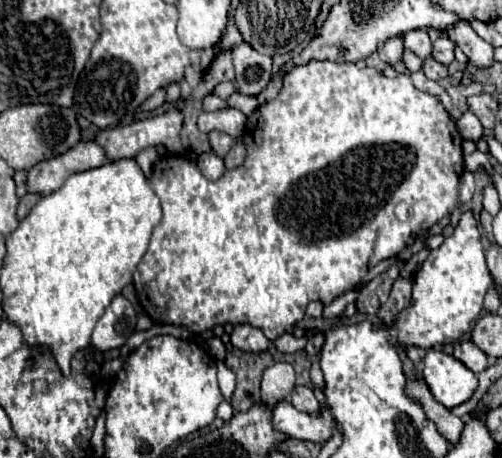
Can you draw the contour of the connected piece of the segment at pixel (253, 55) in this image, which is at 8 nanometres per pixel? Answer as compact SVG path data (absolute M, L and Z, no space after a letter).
M245 42L235 44L233 48L229 48L229 52L233 56L233 64L237 66L235 74L237 74L237 88L241 90L241 94L231 94L231 98L227 102L229 102L229 106L233 106L233 108L241 110L245 116L249 116L259 106L259 102L245 102L245 100L263 92L265 86L269 84L271 56L259 54Z

